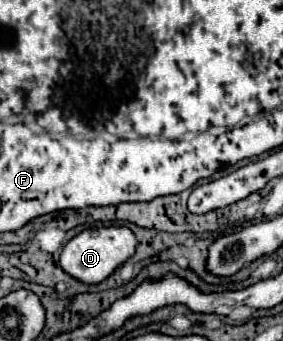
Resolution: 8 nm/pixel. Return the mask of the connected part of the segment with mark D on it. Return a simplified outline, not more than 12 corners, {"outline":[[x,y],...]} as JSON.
{"outline":[[128,227],[84,229],[60,265],[86,285],[102,283],[136,251]]}

